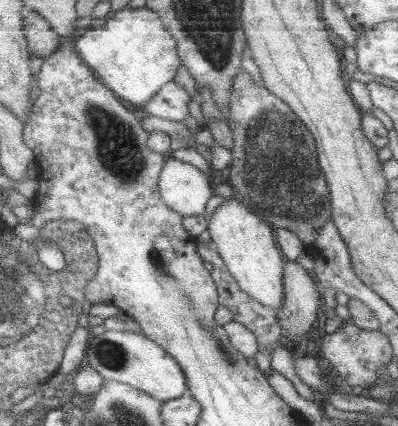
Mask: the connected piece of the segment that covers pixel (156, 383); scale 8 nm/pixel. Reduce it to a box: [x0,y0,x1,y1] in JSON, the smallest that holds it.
[87,327,190,402]

